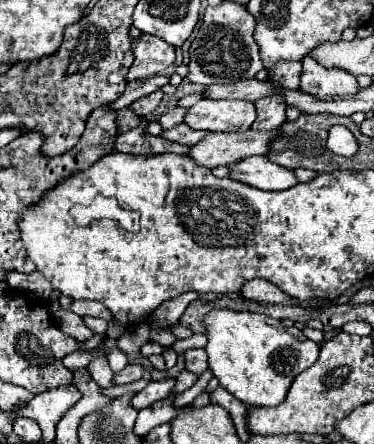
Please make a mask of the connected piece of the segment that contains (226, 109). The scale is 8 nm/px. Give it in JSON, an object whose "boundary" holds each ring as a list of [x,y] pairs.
{"boundary":[[[201,99],[185,117],[189,127],[207,131],[247,131],[253,121],[255,105],[237,99]]]}

